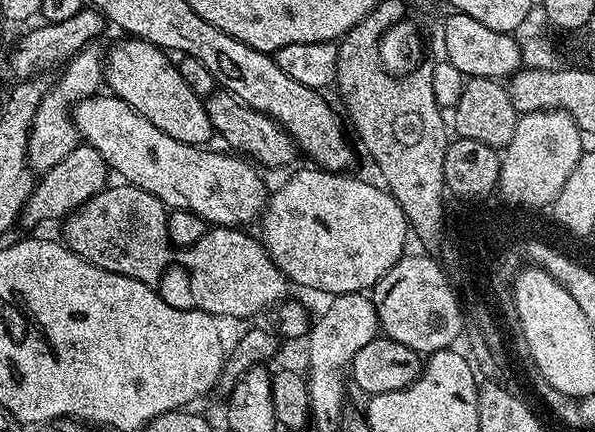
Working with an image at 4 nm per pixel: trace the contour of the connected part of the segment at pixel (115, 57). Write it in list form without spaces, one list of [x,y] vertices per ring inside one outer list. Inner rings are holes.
[[[123,37],[120,40],[105,55],[105,83],[110,94],[125,101],[134,111],[141,113],[141,117],[153,121],[161,133],[169,133],[169,137],[177,137],[177,141],[206,144],[213,130],[205,102],[189,89],[189,85],[185,85],[176,60],[144,39]]]

